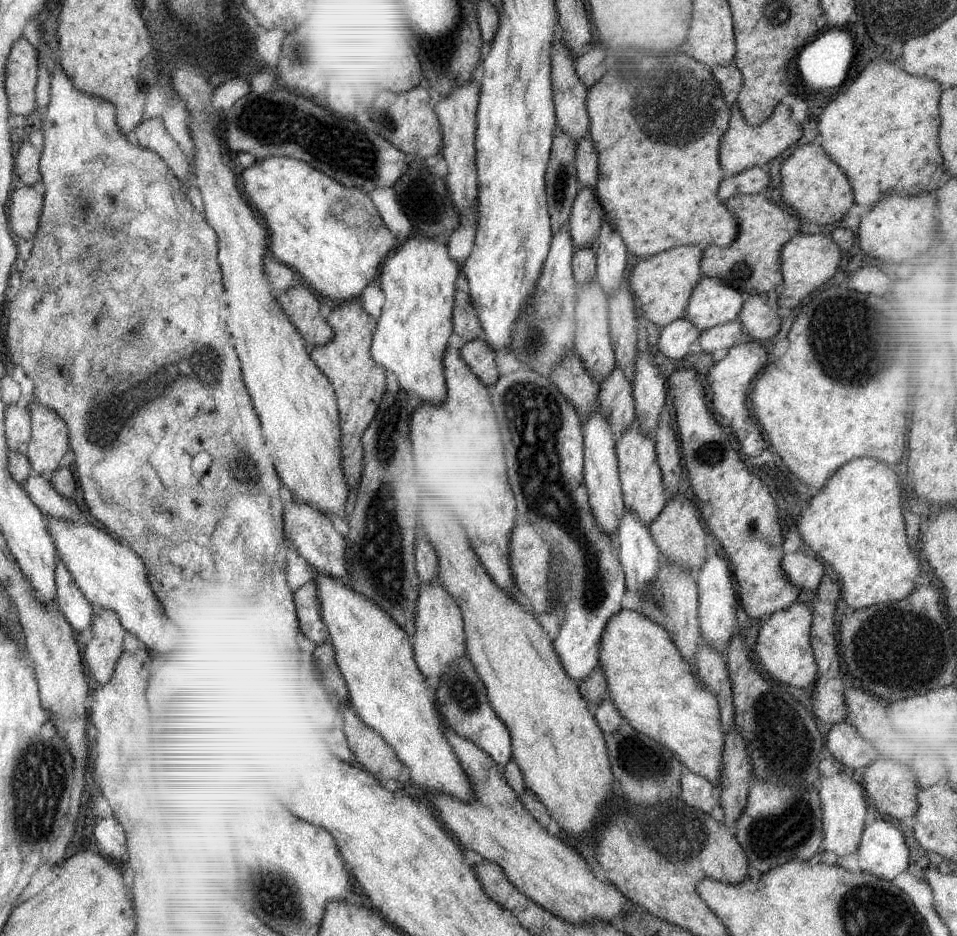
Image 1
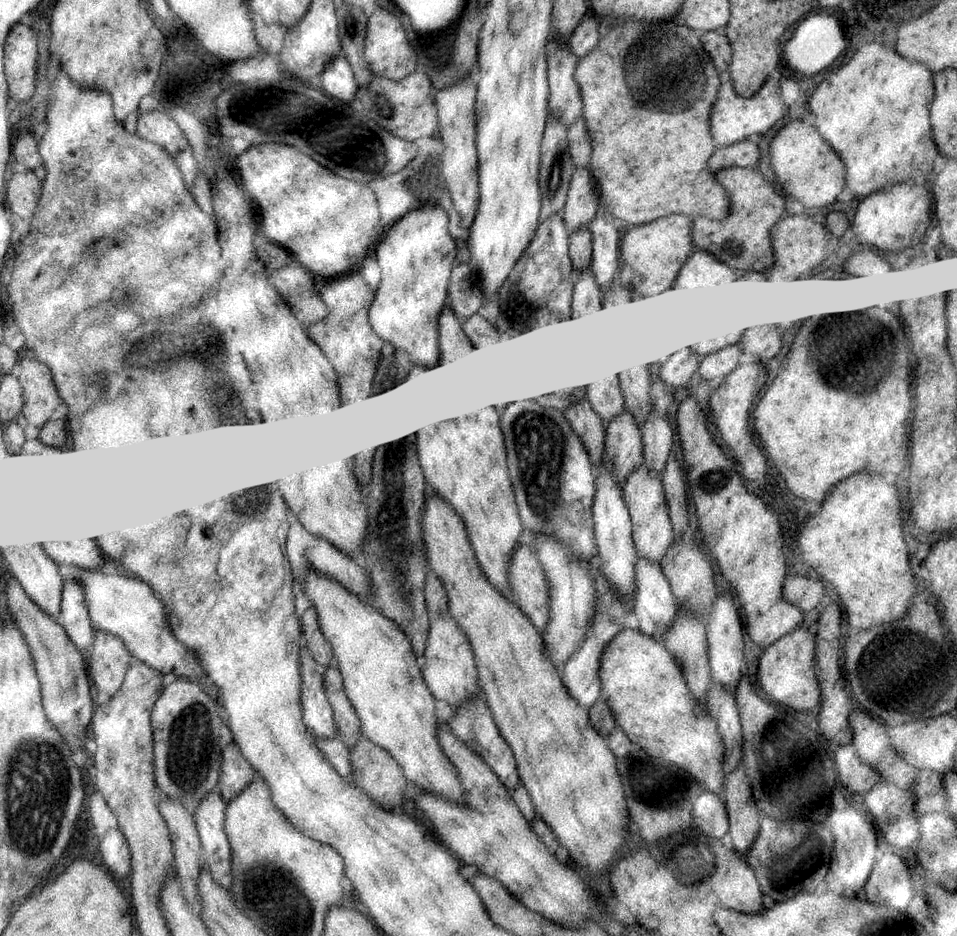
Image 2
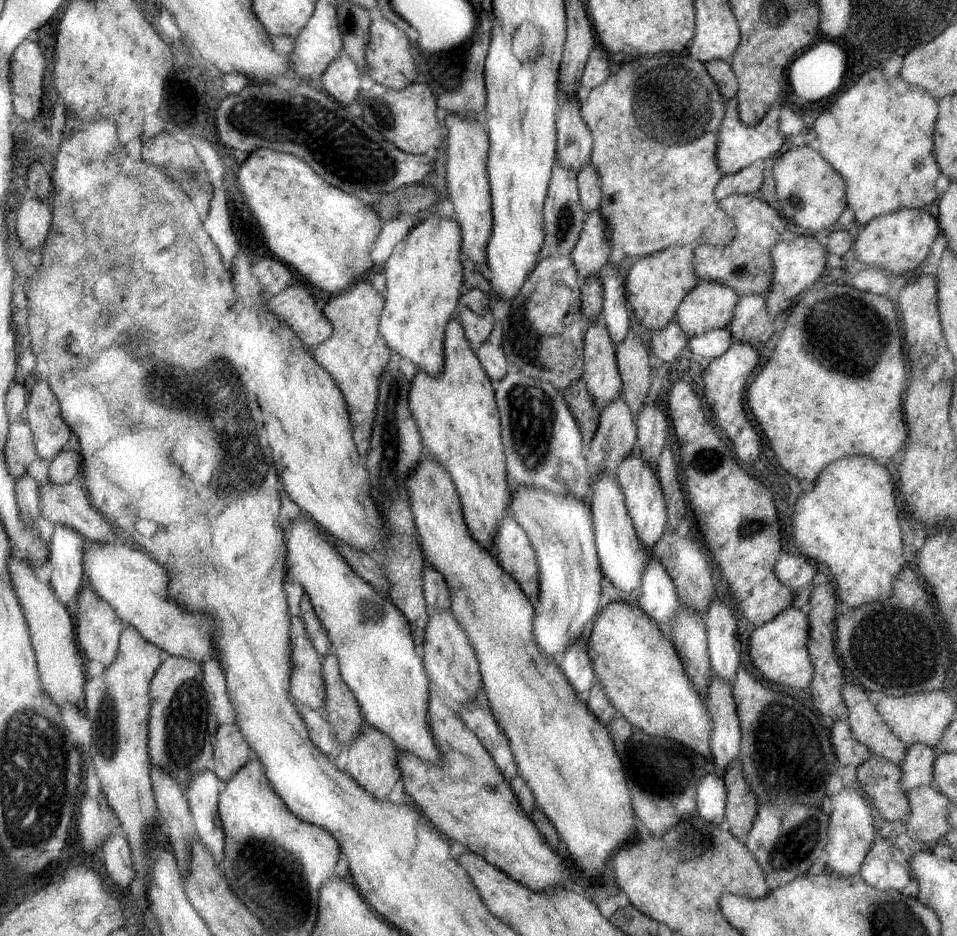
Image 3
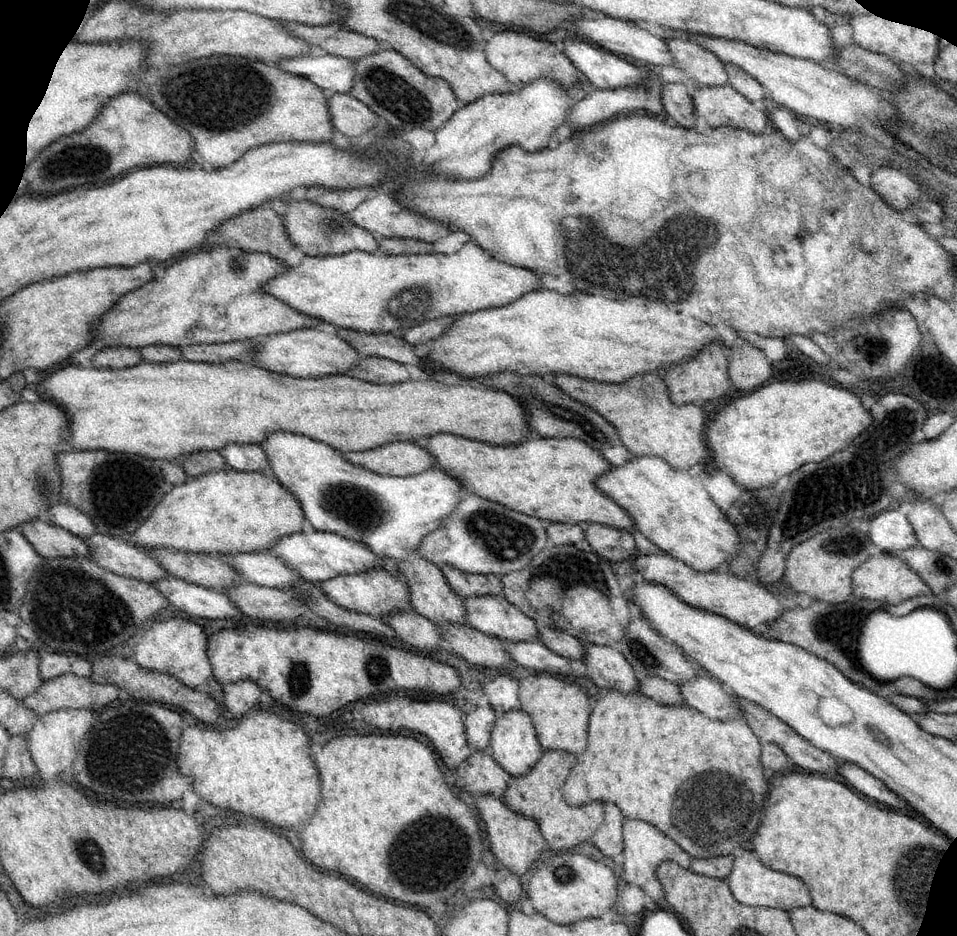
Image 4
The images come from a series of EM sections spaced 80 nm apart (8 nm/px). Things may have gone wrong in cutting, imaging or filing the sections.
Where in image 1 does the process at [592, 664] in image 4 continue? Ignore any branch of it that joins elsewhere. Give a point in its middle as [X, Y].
[587, 217]

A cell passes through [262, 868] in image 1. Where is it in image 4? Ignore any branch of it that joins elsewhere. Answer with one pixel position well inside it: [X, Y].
[230, 105]

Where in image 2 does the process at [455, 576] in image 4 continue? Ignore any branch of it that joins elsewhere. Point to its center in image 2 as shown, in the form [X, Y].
[581, 416]

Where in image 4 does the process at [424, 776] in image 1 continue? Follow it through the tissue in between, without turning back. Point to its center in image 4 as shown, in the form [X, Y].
[382, 293]

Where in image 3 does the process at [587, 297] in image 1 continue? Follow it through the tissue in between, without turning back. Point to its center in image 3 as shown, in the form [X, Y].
[601, 375]

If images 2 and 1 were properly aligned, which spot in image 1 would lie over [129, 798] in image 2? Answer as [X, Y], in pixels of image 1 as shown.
[127, 790]

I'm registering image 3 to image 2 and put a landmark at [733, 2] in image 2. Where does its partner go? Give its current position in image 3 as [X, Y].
[740, 31]

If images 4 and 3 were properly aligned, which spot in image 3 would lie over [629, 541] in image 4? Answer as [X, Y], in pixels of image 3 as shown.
[473, 301]

